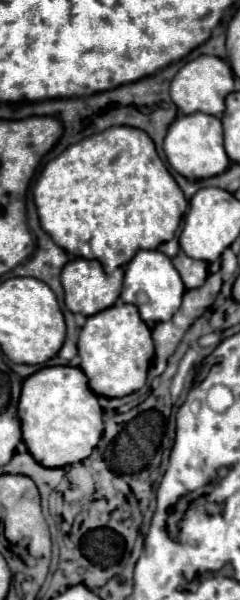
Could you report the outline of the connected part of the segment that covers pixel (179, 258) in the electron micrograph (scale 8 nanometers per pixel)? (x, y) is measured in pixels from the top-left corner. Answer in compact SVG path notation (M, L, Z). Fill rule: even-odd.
M182 251L176 257L172 257L172 263L178 269L178 273L182 275L182 281L186 283L186 289L200 287L208 277L208 263L192 259Z

